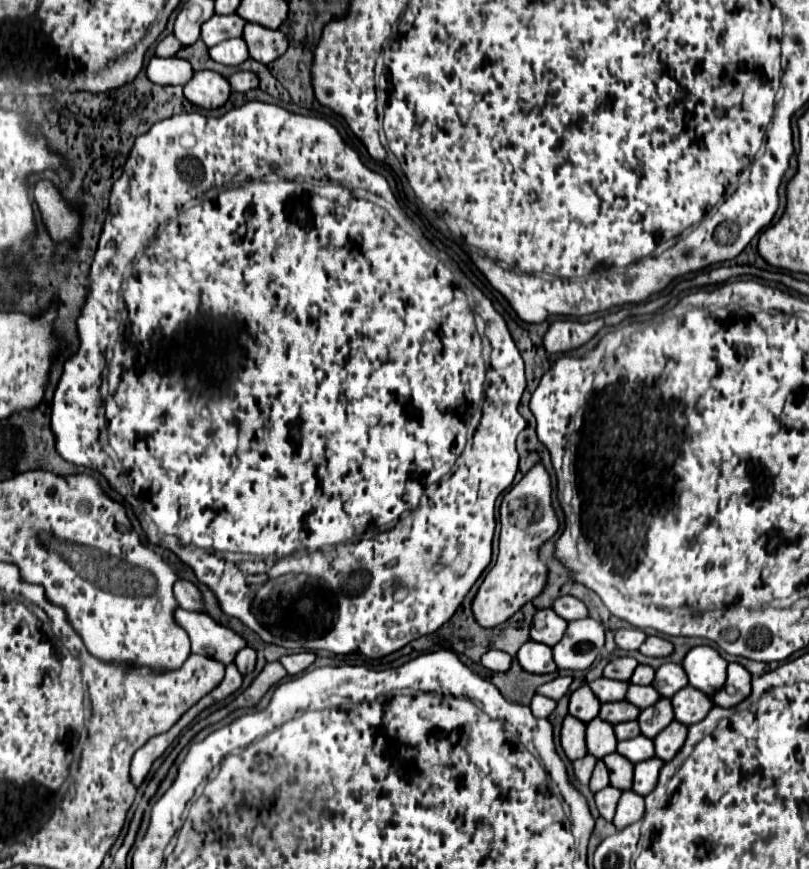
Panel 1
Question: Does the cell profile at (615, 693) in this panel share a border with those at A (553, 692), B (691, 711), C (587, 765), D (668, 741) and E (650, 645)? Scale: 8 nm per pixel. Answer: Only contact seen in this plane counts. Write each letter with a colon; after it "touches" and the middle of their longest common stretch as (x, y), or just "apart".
A: apart
B: apart
C: apart
D: apart
E: apart

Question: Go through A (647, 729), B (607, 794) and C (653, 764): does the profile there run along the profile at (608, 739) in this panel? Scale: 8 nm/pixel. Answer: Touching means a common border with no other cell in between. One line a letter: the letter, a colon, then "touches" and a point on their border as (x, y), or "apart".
A: apart
B: apart
C: apart

